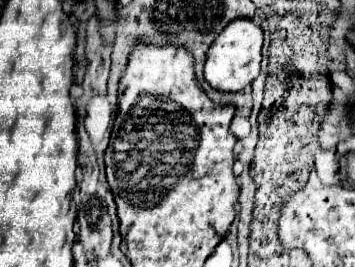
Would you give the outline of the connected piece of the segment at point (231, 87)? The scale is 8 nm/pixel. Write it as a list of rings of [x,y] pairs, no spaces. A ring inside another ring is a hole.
[[[238,18],[236,22],[228,24],[216,36],[216,42],[212,42],[212,46],[206,54],[204,80],[218,92],[242,92],[260,74],[262,42],[264,42],[264,32],[258,26],[258,22]]]

